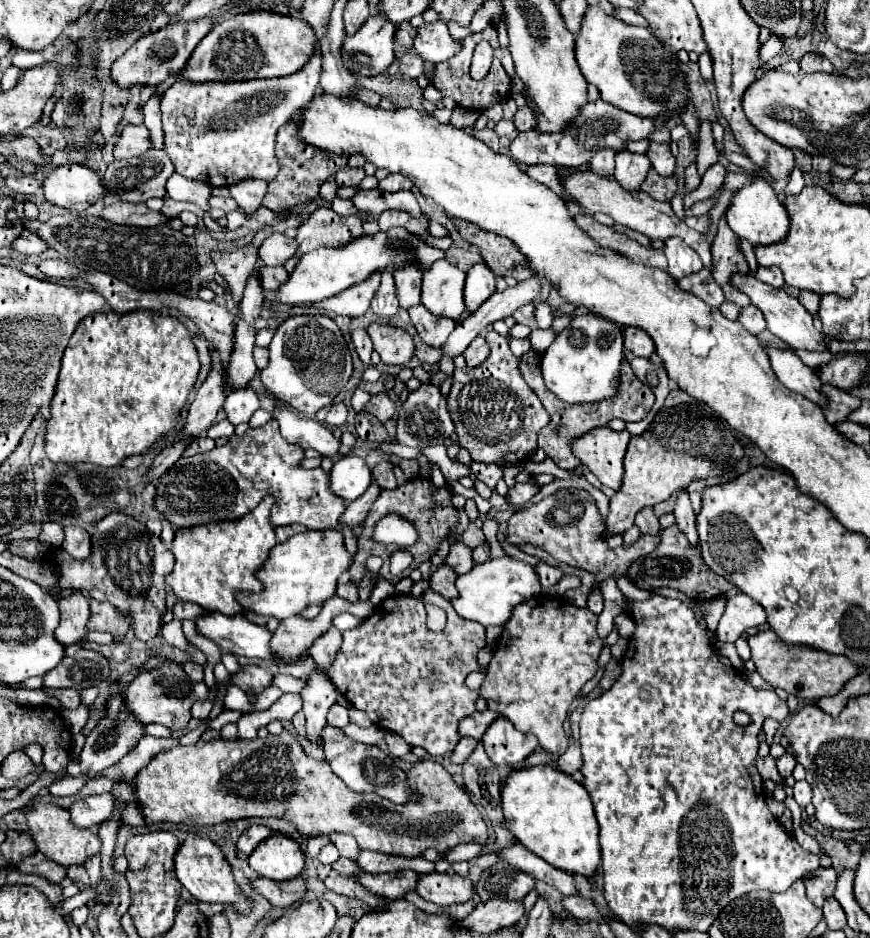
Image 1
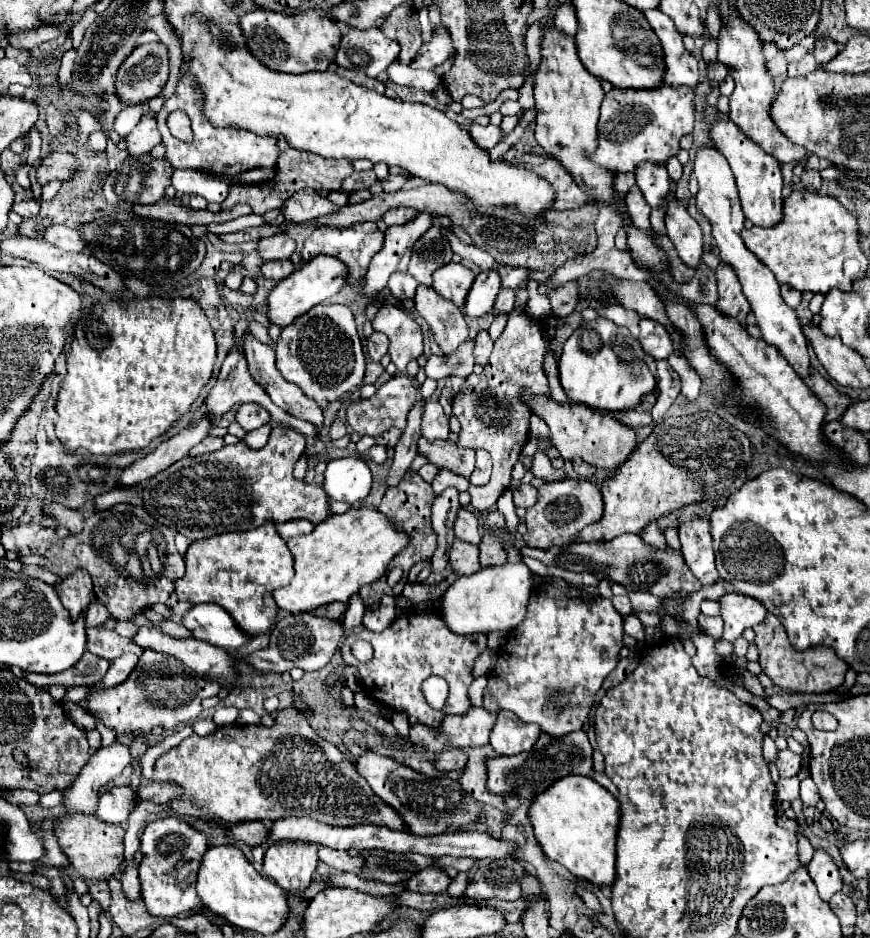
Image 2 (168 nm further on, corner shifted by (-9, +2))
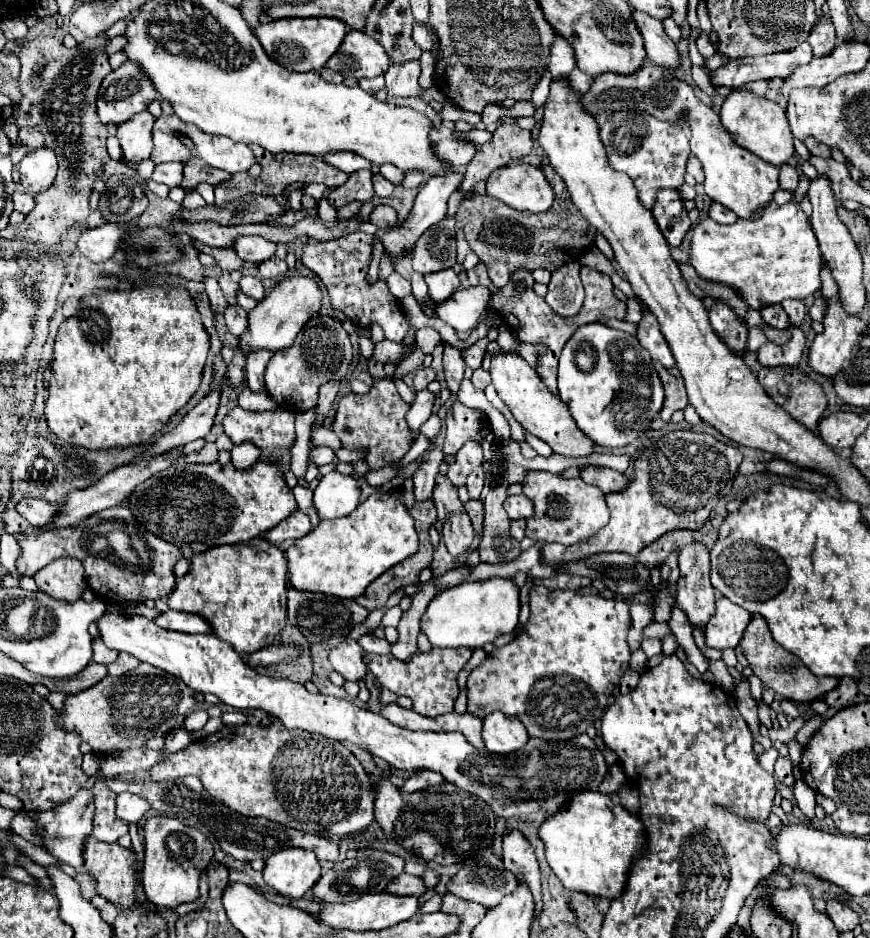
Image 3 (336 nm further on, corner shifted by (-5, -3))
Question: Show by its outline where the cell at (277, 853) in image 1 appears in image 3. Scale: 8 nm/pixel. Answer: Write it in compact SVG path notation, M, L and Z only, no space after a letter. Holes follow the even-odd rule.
M285 848L267 858L265 884L287 898L303 898L319 880L319 862L311 850Z

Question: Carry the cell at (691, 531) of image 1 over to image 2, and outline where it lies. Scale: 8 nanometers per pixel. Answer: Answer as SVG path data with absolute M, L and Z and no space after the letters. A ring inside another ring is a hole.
M693 519L691 523L683 523L679 527L681 553L687 561L691 573L703 583L713 585L719 581L719 573L715 569L715 555L711 547L711 531L709 523L701 519Z

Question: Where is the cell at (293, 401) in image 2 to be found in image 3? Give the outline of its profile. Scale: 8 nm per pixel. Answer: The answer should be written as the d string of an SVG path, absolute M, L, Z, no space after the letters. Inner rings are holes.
M231 306L227 312L225 312L225 322L227 322L227 328L233 336L241 338L245 332L247 332L247 312L239 306Z

